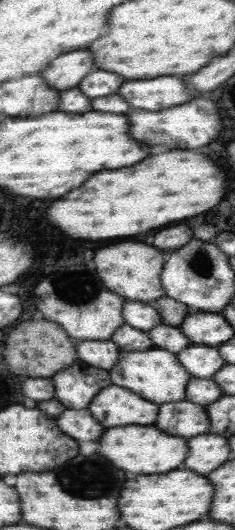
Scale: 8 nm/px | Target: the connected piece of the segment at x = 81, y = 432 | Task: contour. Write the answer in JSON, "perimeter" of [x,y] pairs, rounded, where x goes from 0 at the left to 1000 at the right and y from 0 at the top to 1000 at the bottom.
{"perimeter":[[[277,772],[277,779],[243,787],[243,802],[260,802],[294,825],[328,825],[328,832],[413,832],[438,817],[438,806],[370,772]]]}

